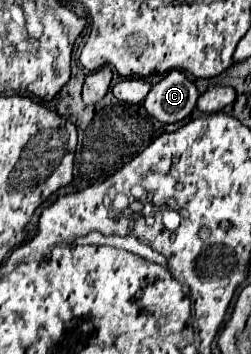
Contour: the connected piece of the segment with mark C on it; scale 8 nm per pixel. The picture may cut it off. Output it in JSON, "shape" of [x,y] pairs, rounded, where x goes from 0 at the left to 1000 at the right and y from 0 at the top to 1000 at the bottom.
{"shape":[[[689,198],[602,249],[578,277],[578,311],[633,345],[681,350],[745,333],[785,277],[777,237],[721,198]]]}

